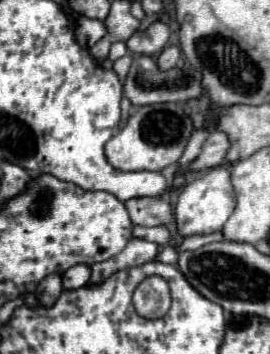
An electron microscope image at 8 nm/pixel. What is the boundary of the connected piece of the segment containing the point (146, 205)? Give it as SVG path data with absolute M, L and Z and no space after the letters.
M161 196L161 200L129 200L125 204L129 216L135 226L163 226L175 220L169 196Z

